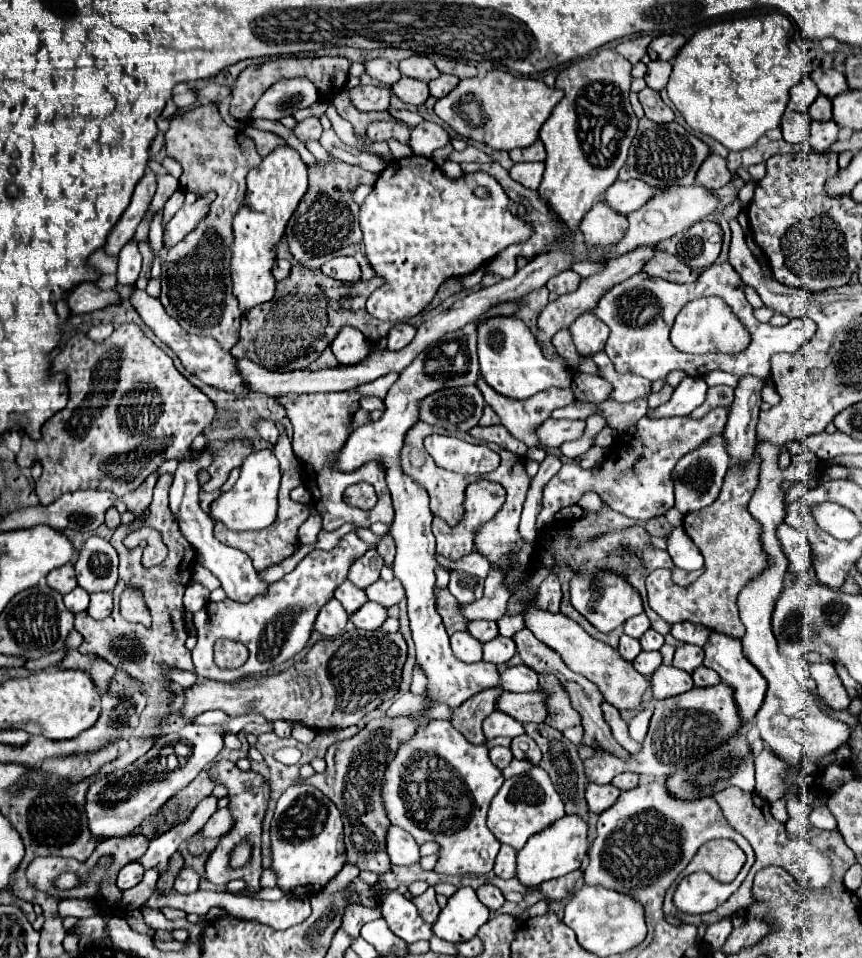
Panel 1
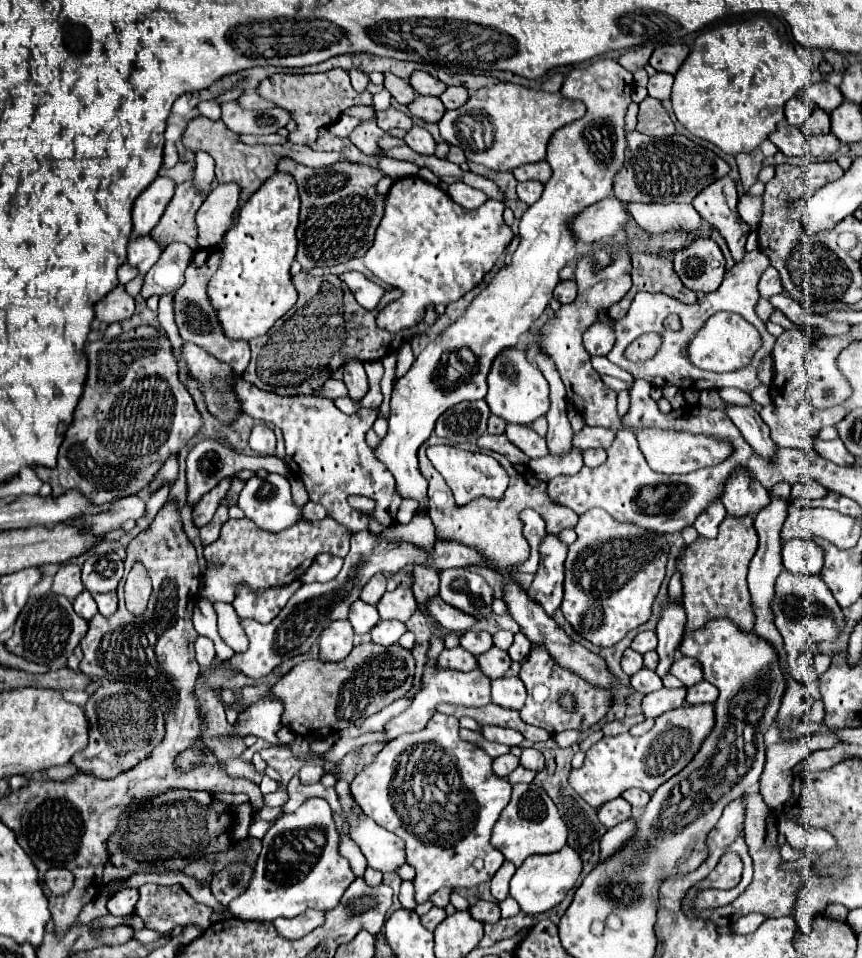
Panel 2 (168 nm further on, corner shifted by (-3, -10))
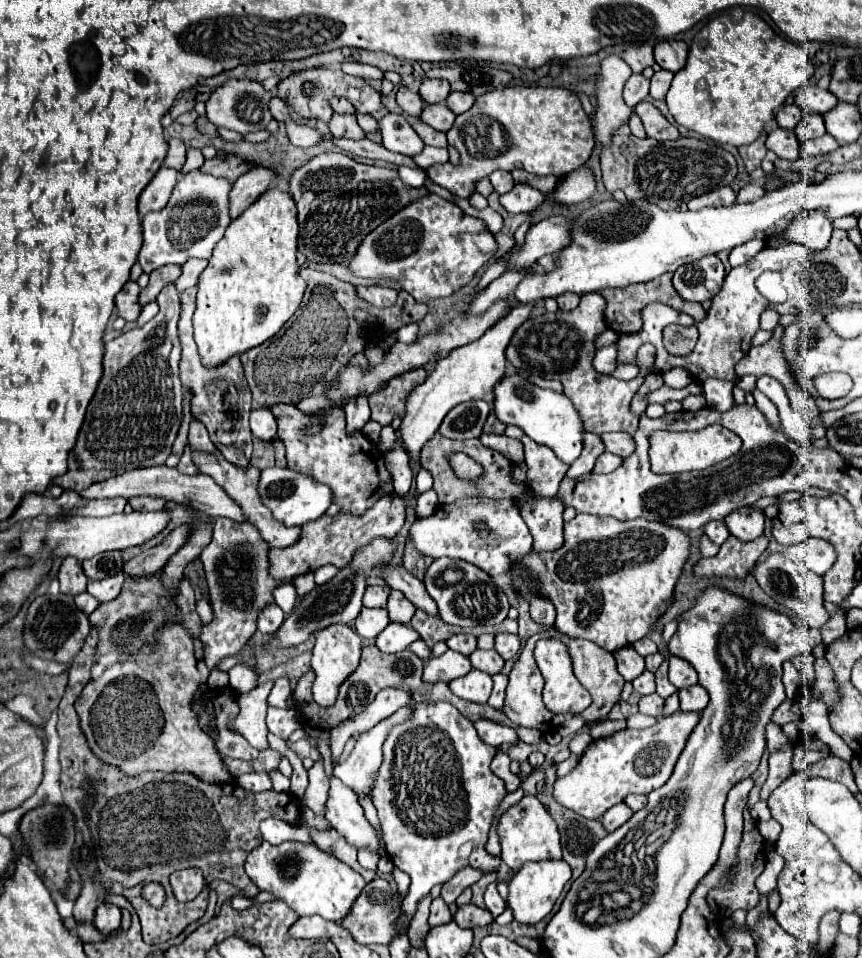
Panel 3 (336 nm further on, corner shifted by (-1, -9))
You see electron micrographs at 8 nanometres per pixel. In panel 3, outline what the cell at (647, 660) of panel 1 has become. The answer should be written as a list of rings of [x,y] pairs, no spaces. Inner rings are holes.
[[[644,670],[636,680],[632,680],[632,686],[638,694],[652,694],[654,692],[654,674]]]

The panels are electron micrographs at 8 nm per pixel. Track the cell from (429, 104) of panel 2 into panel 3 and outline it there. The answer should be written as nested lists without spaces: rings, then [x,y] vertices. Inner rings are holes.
[[[436,104],[436,106],[424,106],[422,114],[420,114],[420,120],[426,122],[428,126],[436,128],[436,130],[450,130],[452,122],[454,122],[456,114],[452,110],[448,110],[444,104]]]

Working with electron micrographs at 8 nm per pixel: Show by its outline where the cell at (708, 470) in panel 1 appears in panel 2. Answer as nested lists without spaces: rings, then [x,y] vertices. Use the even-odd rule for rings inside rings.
[[[716,499],[716,501],[696,519],[694,529],[696,529],[702,537],[706,537],[706,539],[714,539],[714,537],[718,535],[718,527],[720,527],[720,523],[724,521],[724,517],[726,517],[726,509],[722,507],[722,501]]]

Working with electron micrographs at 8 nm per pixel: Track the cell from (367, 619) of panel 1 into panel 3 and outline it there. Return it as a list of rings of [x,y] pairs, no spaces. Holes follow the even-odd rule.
[[[390,622],[378,636],[376,636],[376,646],[382,650],[382,652],[402,652],[408,648],[410,642],[418,640],[418,632],[412,630],[410,626],[406,624],[396,624],[396,622]]]

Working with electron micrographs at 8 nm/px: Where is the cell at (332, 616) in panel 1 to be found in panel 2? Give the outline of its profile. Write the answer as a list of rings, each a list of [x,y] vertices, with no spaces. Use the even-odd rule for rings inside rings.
[[[350,621],[330,623],[330,627],[326,627],[318,639],[320,661],[336,663],[336,661],[346,659],[346,655],[350,655],[354,647],[352,639],[354,639],[354,631],[350,627]]]

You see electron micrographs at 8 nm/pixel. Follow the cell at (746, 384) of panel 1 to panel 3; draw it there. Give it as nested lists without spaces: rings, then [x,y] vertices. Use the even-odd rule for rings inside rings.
[[[742,506],[740,510],[734,510],[730,516],[724,518],[724,524],[728,526],[730,534],[740,540],[754,540],[762,536],[764,532],[764,512],[760,508]]]

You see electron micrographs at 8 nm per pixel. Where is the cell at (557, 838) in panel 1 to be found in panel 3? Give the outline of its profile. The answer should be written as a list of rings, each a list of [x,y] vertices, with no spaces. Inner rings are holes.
[[[540,860],[540,862],[526,862],[512,882],[508,884],[510,896],[508,896],[508,906],[514,912],[514,918],[522,924],[536,924],[544,916],[548,916],[558,900],[558,896],[564,890],[564,884],[570,880],[572,868],[564,860]]]

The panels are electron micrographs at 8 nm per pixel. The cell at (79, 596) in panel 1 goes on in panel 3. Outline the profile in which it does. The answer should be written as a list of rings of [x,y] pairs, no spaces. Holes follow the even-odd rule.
[[[82,592],[82,594],[78,594],[76,598],[74,598],[74,602],[76,602],[76,606],[84,612],[84,614],[92,614],[94,610],[96,610],[96,606],[100,604],[94,596],[90,596],[88,592]]]

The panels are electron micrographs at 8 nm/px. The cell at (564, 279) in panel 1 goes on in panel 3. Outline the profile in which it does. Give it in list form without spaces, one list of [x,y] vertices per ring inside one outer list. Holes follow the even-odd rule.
[[[560,294],[560,298],[556,302],[558,302],[560,310],[572,310],[572,308],[578,306],[580,296],[578,294]]]

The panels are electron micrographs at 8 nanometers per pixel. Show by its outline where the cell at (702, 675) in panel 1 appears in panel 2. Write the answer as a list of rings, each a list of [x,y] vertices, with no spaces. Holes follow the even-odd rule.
[[[700,681],[698,685],[692,685],[686,689],[686,703],[688,705],[702,705],[702,703],[714,703],[718,697],[718,689],[706,681]]]

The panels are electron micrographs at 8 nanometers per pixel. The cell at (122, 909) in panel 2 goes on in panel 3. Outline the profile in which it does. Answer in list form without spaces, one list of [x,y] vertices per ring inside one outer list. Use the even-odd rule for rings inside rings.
[[[100,904],[96,910],[96,920],[94,926],[102,932],[102,934],[110,934],[112,930],[120,928],[120,918],[122,918],[122,910],[114,904]]]

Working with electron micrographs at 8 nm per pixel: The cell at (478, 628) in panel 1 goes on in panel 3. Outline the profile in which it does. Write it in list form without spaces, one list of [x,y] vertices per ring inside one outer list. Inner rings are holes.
[[[456,634],[452,638],[448,638],[448,648],[464,654],[464,656],[470,656],[474,650],[476,650],[476,636],[472,634]]]

